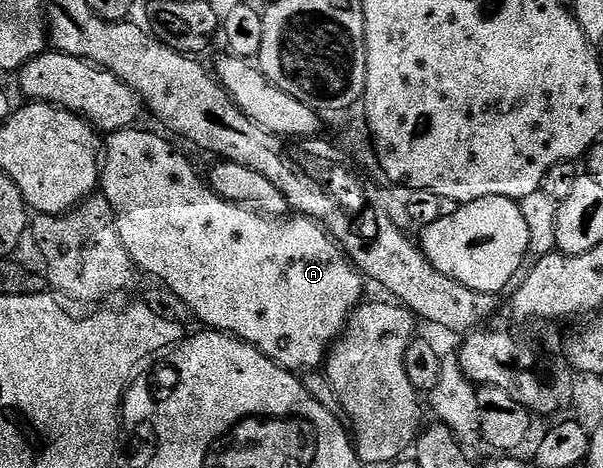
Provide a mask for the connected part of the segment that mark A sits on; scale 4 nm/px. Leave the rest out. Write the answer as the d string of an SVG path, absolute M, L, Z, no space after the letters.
M137 130L115 131L104 140L103 166L99 184L100 194L104 195L113 210L113 220L117 222L117 232L121 243L127 249L136 270L146 271L147 274L154 275L159 282L166 283L193 310L194 317L206 328L223 331L227 335L233 335L245 343L250 343L252 347L262 351L268 359L275 361L287 371L304 373L320 368L326 362L333 344L342 338L349 316L361 306L366 298L366 280L361 272L349 262L345 252L337 244L337 240L325 230L323 224L316 223L315 220L308 219L305 215L293 213L288 217L270 217L251 207L242 207L240 203L229 203L221 195L216 195L202 176L201 179L197 176L197 171L189 164L188 157L180 155L164 139L166 138L164 134L161 136L153 131Z

